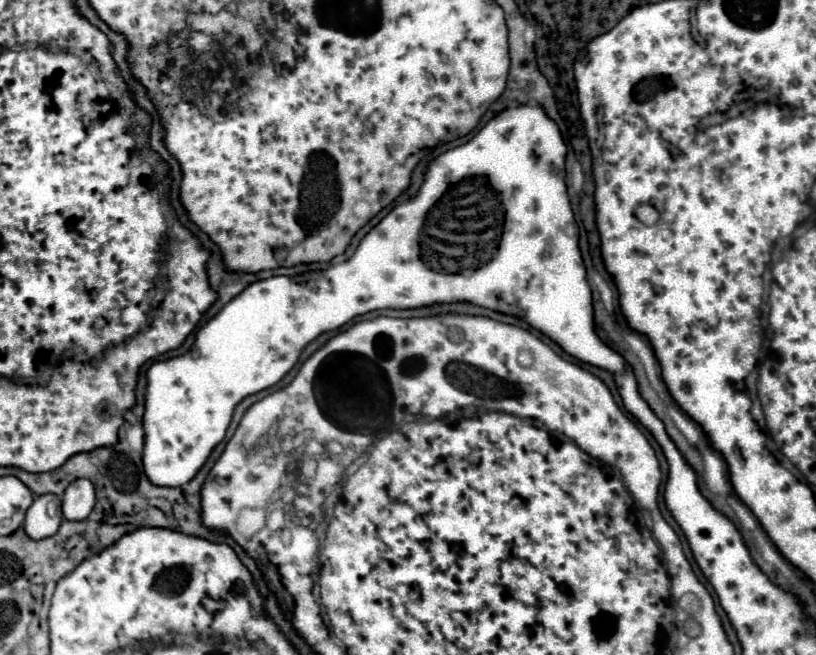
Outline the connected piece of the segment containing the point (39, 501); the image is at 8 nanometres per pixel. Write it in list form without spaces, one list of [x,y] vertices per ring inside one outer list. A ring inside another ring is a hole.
[[[56,494],[36,496],[26,512],[24,530],[32,540],[54,536],[62,524],[62,500]]]

